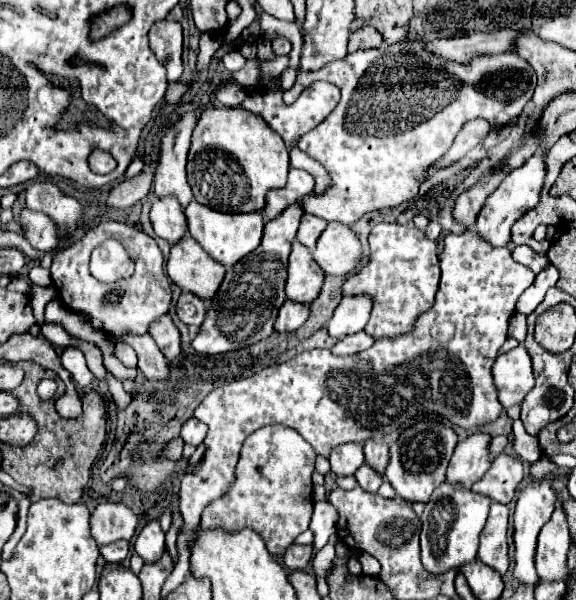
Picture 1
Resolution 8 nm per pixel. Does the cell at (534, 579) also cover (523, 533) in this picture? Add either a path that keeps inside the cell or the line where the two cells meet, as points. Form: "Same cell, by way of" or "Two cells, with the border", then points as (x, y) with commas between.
Same cell, by way of (525, 556)

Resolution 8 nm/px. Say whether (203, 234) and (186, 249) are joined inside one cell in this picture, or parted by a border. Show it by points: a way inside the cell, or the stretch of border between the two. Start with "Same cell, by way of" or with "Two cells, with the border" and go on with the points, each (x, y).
Two cells, with the border (188, 234), (214, 260), (217, 260), (217, 263), (222, 263), (226, 266)

